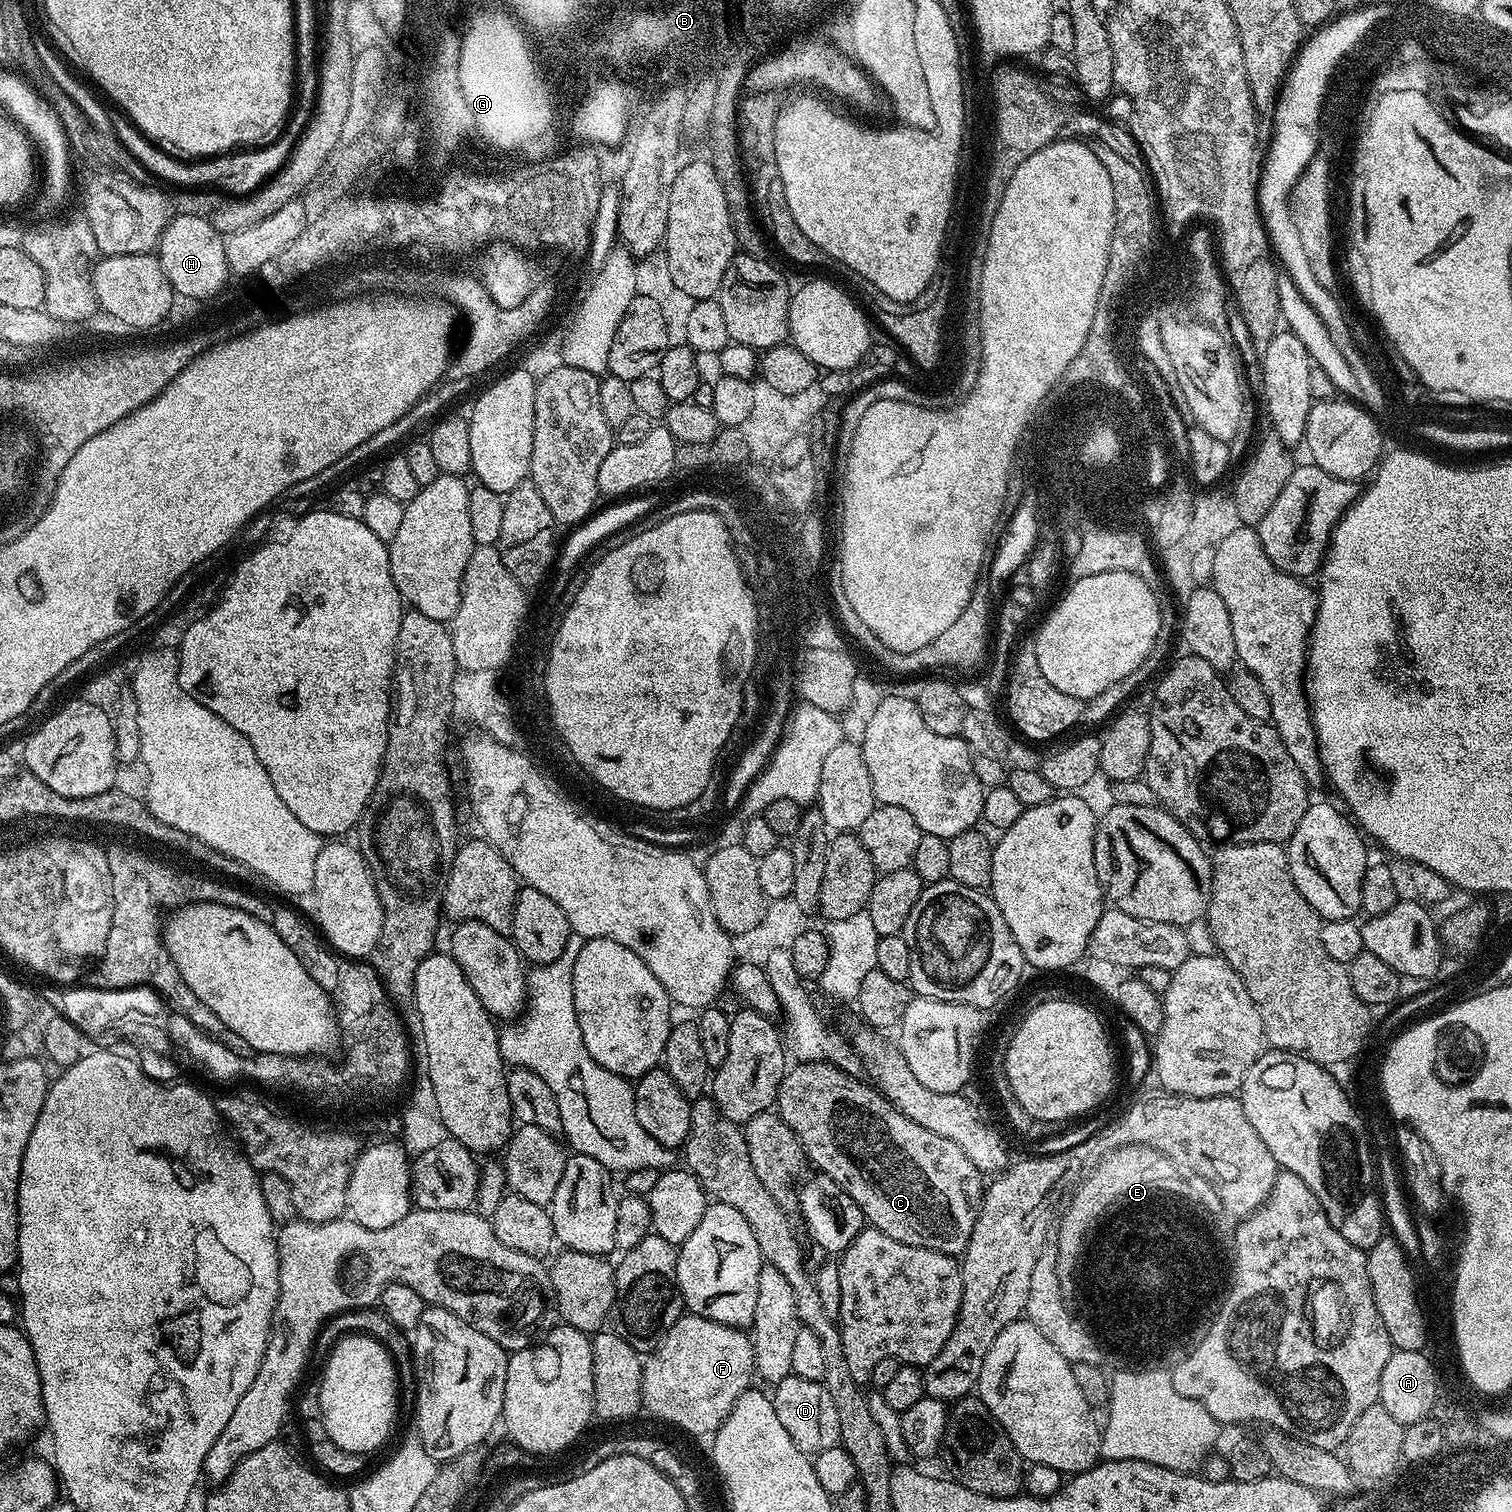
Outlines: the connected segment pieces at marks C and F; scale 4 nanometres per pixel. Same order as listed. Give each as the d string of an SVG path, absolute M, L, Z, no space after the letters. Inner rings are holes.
M801 1062L797 1068L789 1067L785 1071L775 1107L778 1109L779 1116L786 1122L786 1126L790 1126L790 1130L794 1130L794 1134L800 1139L800 1144L804 1147L805 1157L811 1163L813 1160L820 1167L817 1169L823 1175L834 1178L834 1182L838 1182L838 1186L842 1186L842 1190L846 1190L846 1194L850 1194L850 1198L854 1198L854 1202L858 1202L865 1221L871 1227L882 1230L882 1234L890 1234L890 1238L898 1238L898 1242L906 1242L910 1246L929 1248L947 1256L956 1256L963 1253L968 1246L970 1234L976 1225L976 1213L980 1202L984 1199L984 1188L982 1183L980 1184L982 1174L974 1166L974 1162L970 1162L970 1158L966 1158L966 1154L962 1150L962 1146L958 1146L958 1142L950 1142L950 1138L942 1138L942 1134L934 1134L934 1130L926 1130L926 1126L918 1126L918 1122L906 1118L906 1114L902 1114L894 1108L891 1100L887 1100L883 1092L877 1090L871 1083L865 1082L863 1084L862 1081L856 1079L860 1078L843 1072L831 1062L821 1062L819 1064Z
M684 1314L659 1346L647 1353L643 1365L645 1395L653 1412L699 1433L708 1428L719 1430L734 1402L753 1383L756 1363L747 1331Z

